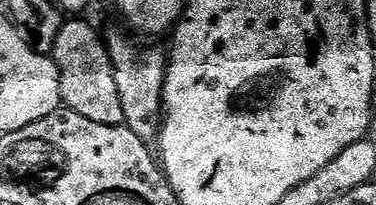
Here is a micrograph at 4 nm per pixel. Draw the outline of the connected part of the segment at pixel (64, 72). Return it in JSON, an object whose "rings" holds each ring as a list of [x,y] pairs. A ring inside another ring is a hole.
{"rings":[[[80,19],[65,20],[50,54],[60,72],[61,102],[80,115],[94,119],[96,123],[123,125],[122,98],[118,93],[118,83],[105,38],[96,34],[90,22],[76,20]]]}

